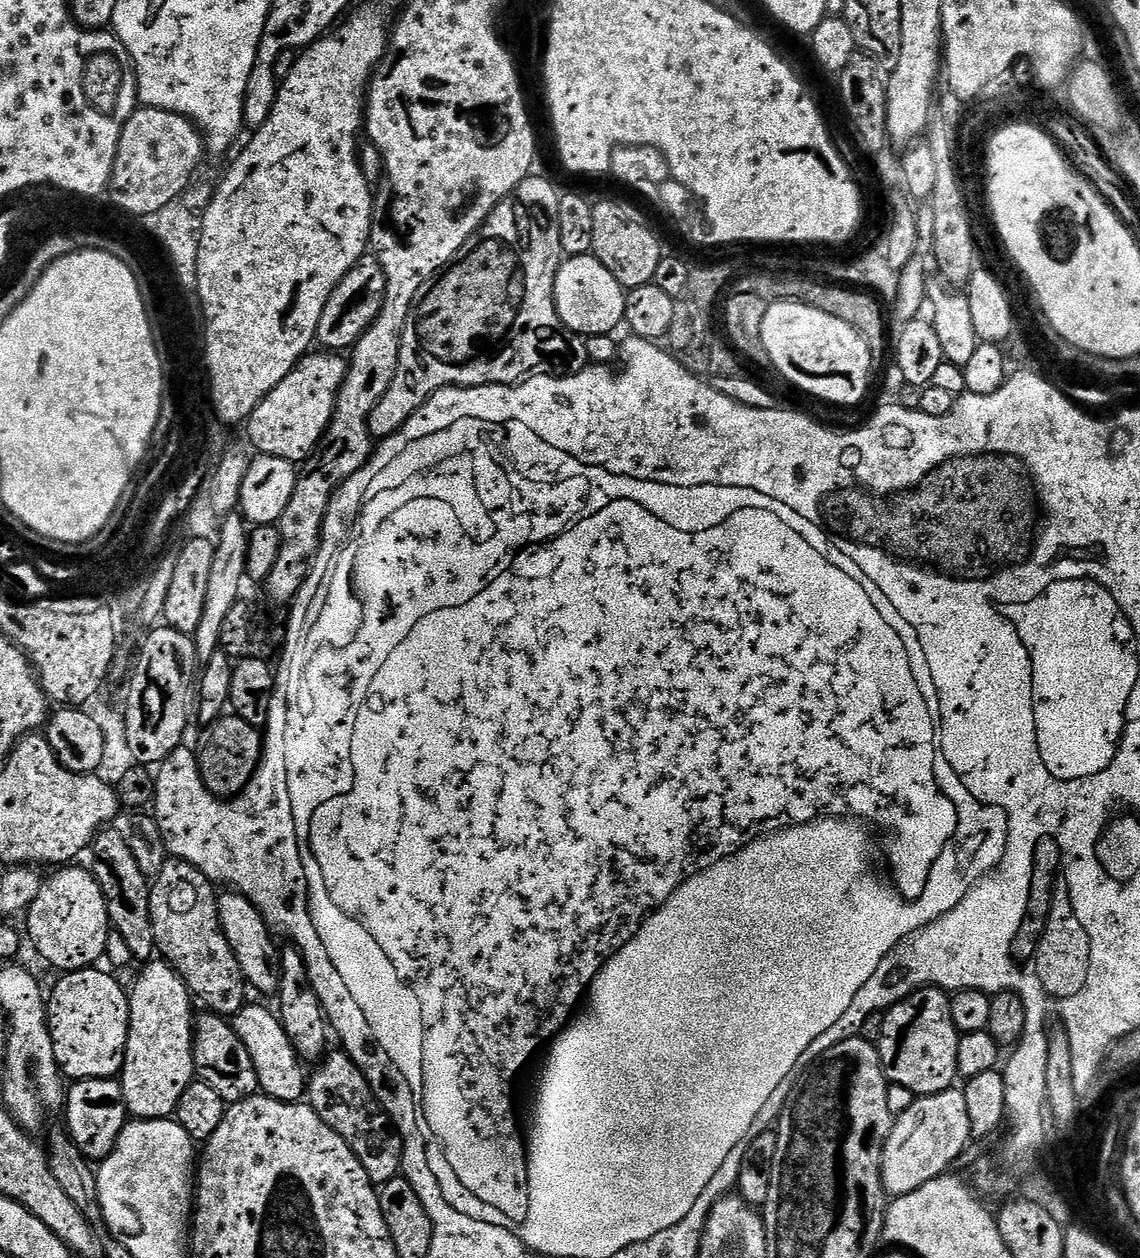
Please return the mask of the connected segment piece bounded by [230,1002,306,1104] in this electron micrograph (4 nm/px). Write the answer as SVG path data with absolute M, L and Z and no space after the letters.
M248 1002L236 1011L230 1023L234 1034L242 1038L242 1046L246 1046L251 1060L254 1061L254 1070L258 1070L260 1092L287 1104L303 1101L306 1096L306 1068L287 1037L279 1015L273 1009L271 1012L264 1004Z

